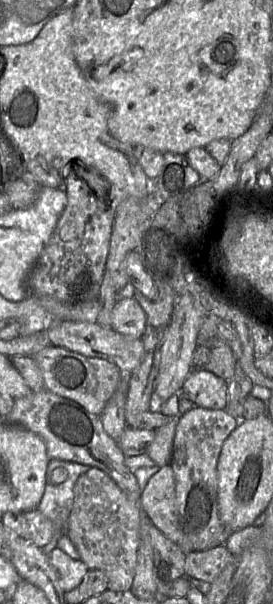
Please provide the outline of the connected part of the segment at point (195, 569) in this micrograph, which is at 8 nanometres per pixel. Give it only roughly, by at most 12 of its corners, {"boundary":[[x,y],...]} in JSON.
{"boundary":[[223,544],[189,552],[185,576],[211,583],[234,557]]}

